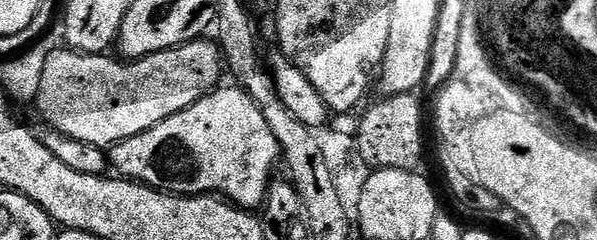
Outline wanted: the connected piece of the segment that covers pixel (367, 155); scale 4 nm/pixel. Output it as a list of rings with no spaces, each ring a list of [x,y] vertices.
[[[417,92],[387,96],[362,117],[356,132],[356,148],[366,164],[374,169],[417,170],[422,161],[422,105]]]

